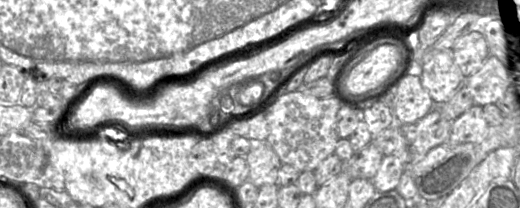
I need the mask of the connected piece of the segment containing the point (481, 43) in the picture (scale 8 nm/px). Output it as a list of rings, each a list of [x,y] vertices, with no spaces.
[[[479,32],[464,34],[456,39],[452,54],[462,76],[470,77],[487,59],[487,42]]]

